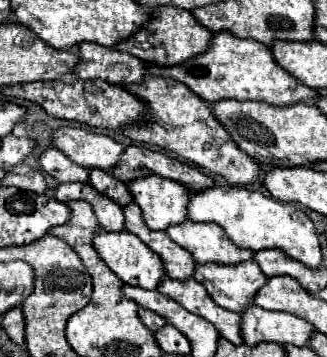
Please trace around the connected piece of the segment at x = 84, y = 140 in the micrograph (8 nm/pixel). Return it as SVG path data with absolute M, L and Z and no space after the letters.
M61 127L53 133L53 145L73 163L85 169L103 169L111 173L125 147L107 135L85 131L79 127Z

